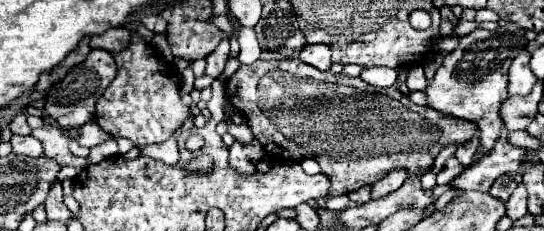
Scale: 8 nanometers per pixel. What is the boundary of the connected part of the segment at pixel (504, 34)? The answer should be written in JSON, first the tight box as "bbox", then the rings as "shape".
{"bbox":[424,20,528,148],"shape":[[[500,20],[496,30],[474,30],[472,34],[460,38],[460,46],[444,56],[444,62],[436,70],[434,80],[424,88],[428,96],[428,108],[478,124],[482,132],[482,148],[494,148],[502,128],[498,104],[504,102],[504,80],[508,76],[512,58],[516,58],[516,54],[526,44],[528,40],[524,36],[524,30],[504,20]]]}

